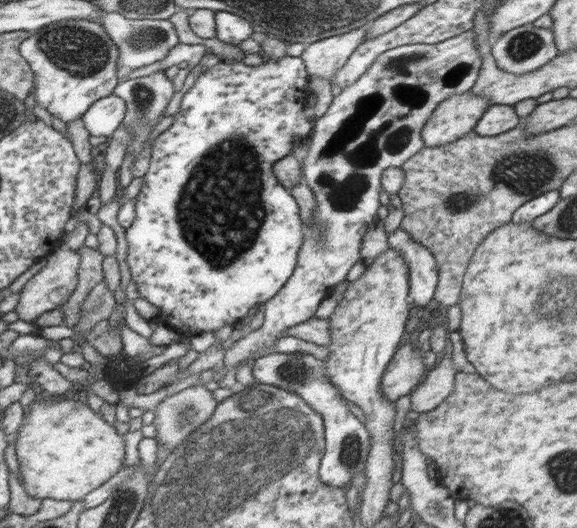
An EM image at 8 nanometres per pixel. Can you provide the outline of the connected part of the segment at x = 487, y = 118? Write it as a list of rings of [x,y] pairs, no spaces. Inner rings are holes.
[[[493,105],[482,115],[474,131],[482,137],[501,135],[517,127],[521,121],[514,106]]]

